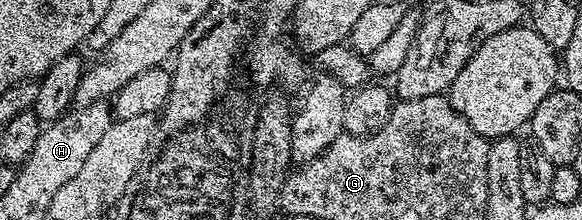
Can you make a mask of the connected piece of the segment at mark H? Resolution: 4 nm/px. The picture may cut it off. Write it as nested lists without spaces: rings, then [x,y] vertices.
[[[107,100],[73,106],[43,130],[29,159],[19,166],[16,174],[22,181],[54,181],[54,185],[62,187],[83,169],[92,147],[111,124],[112,109]]]

